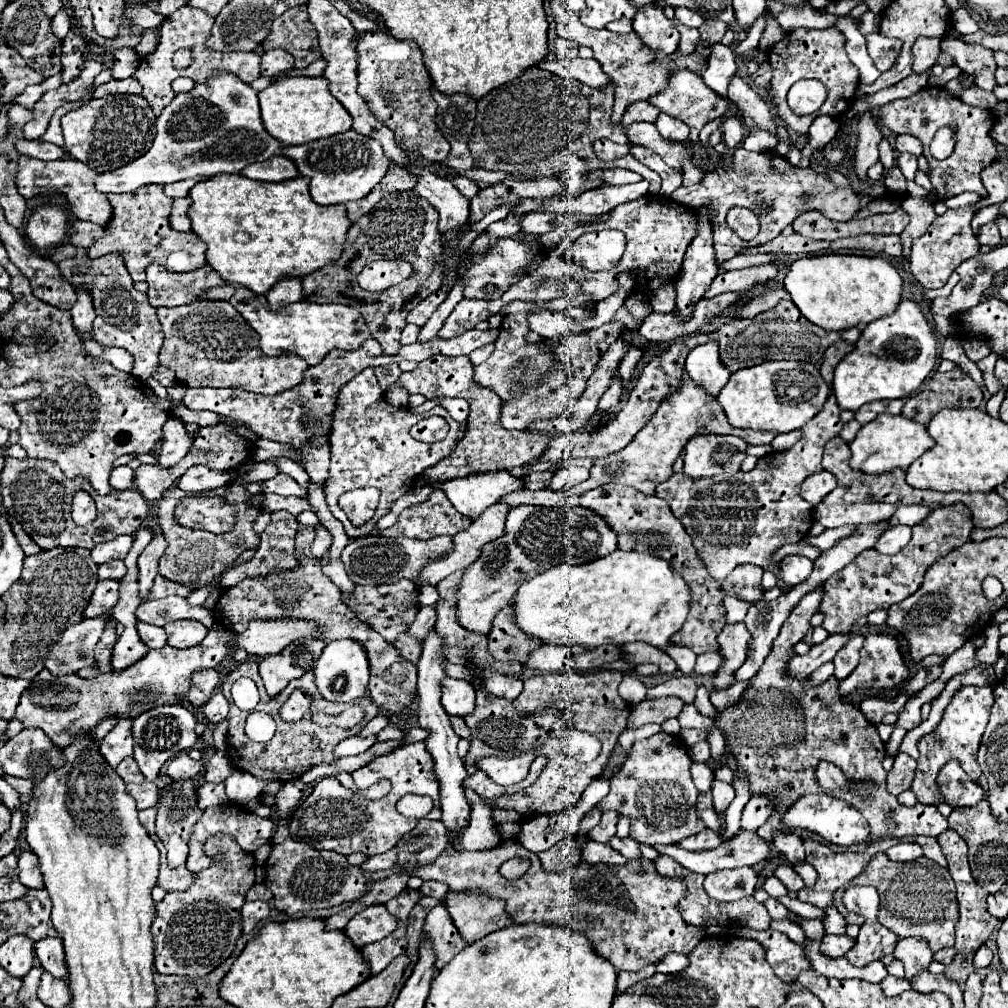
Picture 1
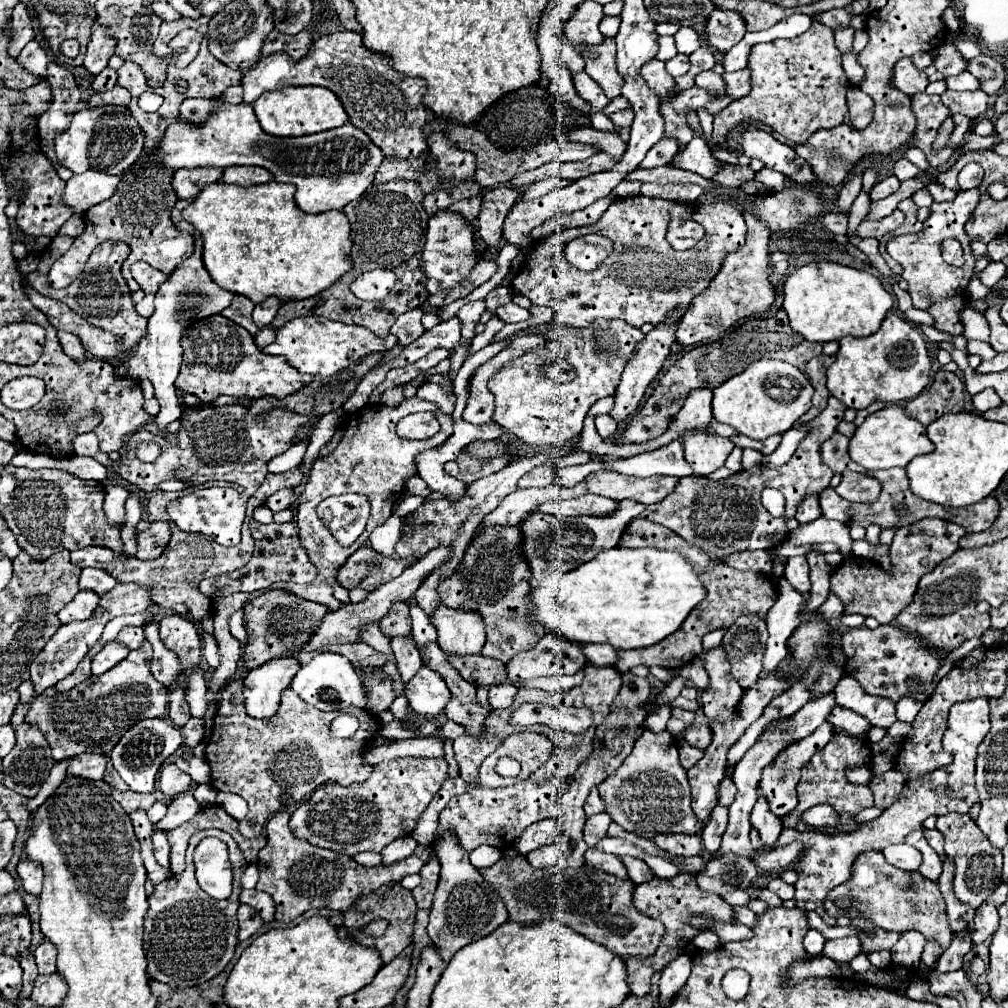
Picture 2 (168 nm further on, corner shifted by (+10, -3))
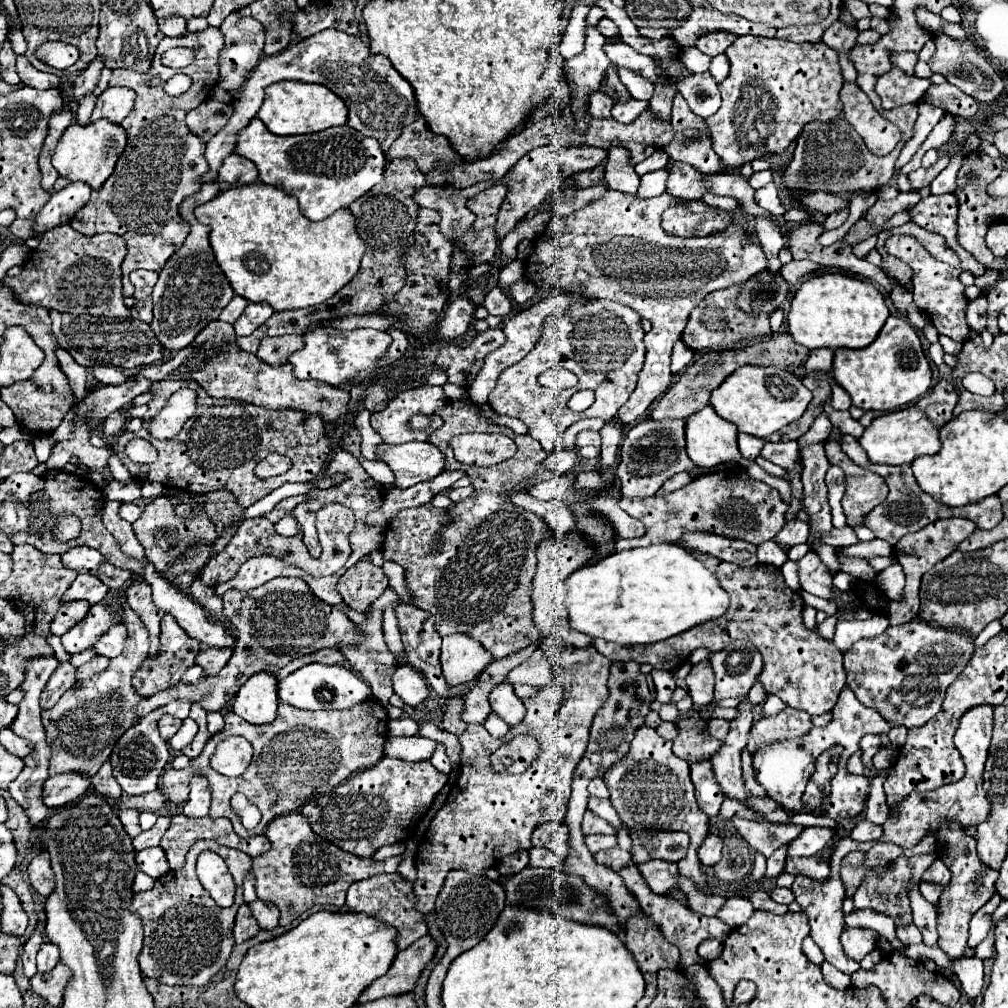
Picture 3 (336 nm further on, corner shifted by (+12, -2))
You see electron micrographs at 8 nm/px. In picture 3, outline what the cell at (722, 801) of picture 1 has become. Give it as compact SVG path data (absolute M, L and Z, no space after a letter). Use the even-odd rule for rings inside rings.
M708 833L706 841L698 849L698 857L702 865L716 865L720 861L720 851L724 845L724 837L718 833Z

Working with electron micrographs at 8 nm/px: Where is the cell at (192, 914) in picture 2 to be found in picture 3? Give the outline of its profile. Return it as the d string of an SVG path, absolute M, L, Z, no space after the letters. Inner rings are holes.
M196 841L186 863L180 871L168 871L150 891L136 893L132 899L132 911L136 911L144 925L144 947L140 951L140 971L144 977L154 977L164 985L206 985L228 961L234 949L234 917L242 901L242 879L252 867L252 859L246 853L230 847L222 847L216 841ZM204 849L216 851L236 877L236 901L232 907L218 907L196 877L196 857Z

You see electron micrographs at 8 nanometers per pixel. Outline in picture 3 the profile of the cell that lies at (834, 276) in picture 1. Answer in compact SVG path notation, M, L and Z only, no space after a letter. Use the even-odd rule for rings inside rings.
M826 271L806 279L794 293L788 313L788 331L796 343L808 349L860 349L876 339L888 315L890 311L884 295L870 281L858 279L844 271Z

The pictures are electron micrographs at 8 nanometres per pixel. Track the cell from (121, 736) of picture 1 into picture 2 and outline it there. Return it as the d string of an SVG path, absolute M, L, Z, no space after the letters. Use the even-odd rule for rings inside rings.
M80 754L70 760L66 776L68 778L88 778L88 780L102 780L108 756L104 754Z

